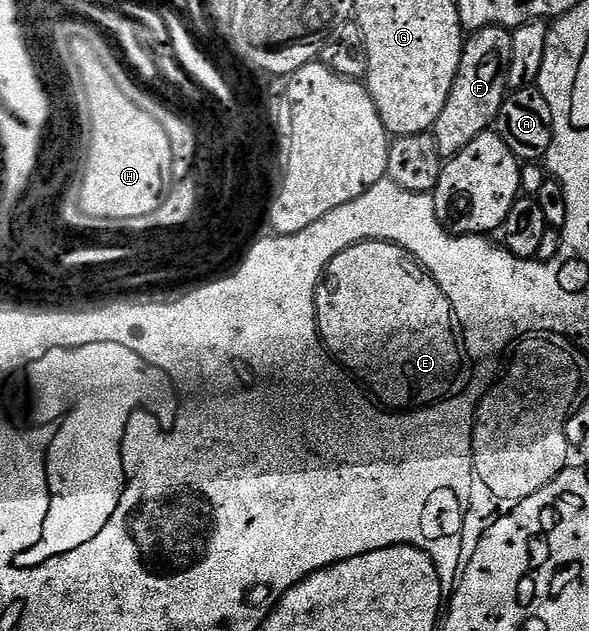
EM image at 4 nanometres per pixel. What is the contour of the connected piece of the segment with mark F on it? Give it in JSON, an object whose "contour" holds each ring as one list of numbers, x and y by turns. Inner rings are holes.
{"contour":[[498,25,483,27,464,38,459,71,455,75,451,95,447,95,447,103,443,103,443,111,439,111,439,119,435,119,431,130,442,158,459,155,459,151,463,151,471,139,480,133,490,132,496,122,499,107,507,96,512,38,510,30]]}

